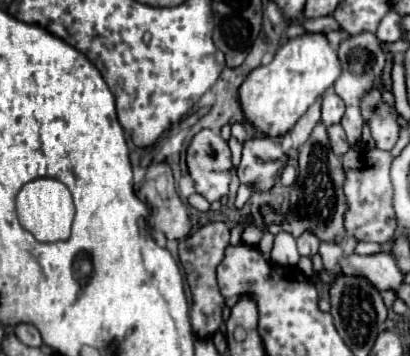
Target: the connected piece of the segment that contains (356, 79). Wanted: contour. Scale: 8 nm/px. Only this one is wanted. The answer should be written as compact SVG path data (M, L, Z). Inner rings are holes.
M361 32L361 34L349 36L345 40L345 44L341 44L341 48L345 48L345 62L341 62L341 76L337 78L337 82L335 82L333 88L343 98L345 106L347 106L341 124L343 124L345 132L347 132L349 144L355 146L355 144L359 144L361 130L363 130L363 116L361 116L361 108L359 108L361 100L379 82L379 78L383 74L383 68L385 68L385 56L387 56L387 52L383 50L383 46L377 40L377 36L371 34L371 32Z

